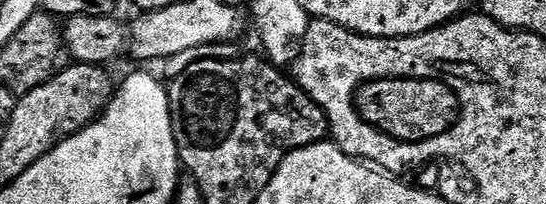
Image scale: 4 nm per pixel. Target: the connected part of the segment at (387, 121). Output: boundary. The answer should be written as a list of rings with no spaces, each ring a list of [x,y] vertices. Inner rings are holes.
[[[377,78],[357,87],[357,114],[365,123],[400,142],[419,143],[456,127],[461,102],[449,86],[435,78]]]

